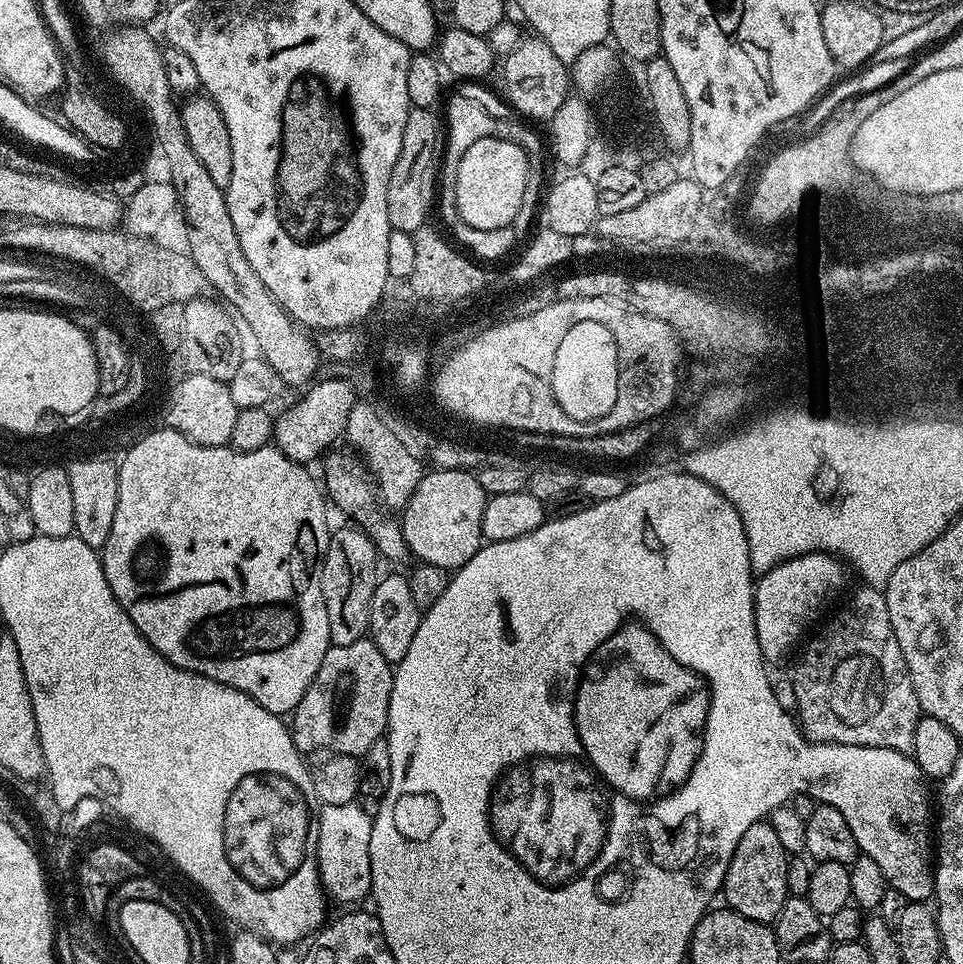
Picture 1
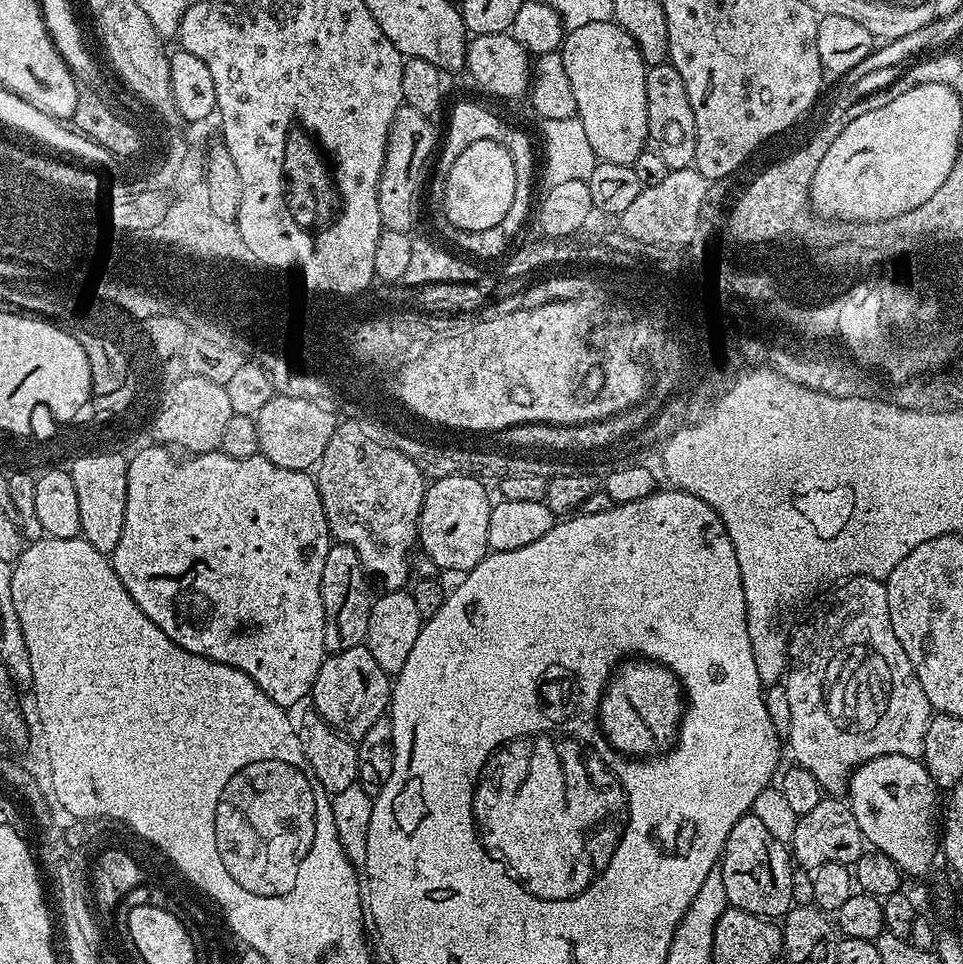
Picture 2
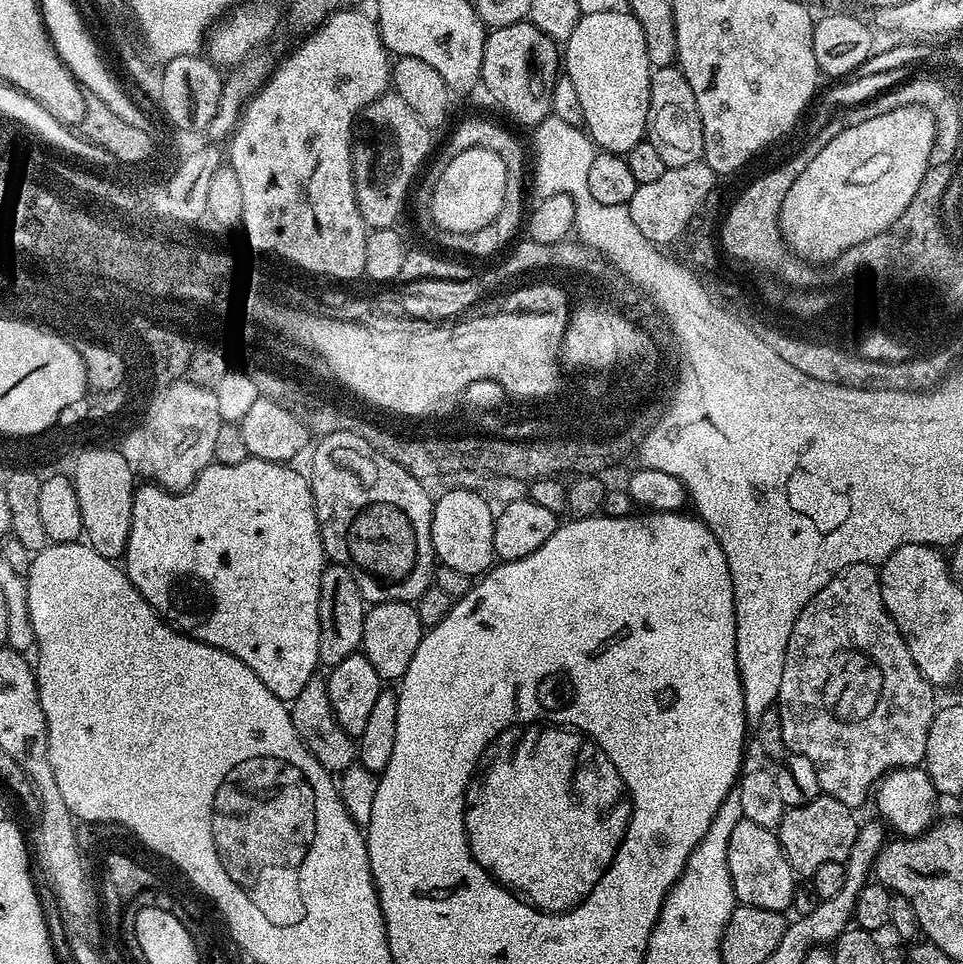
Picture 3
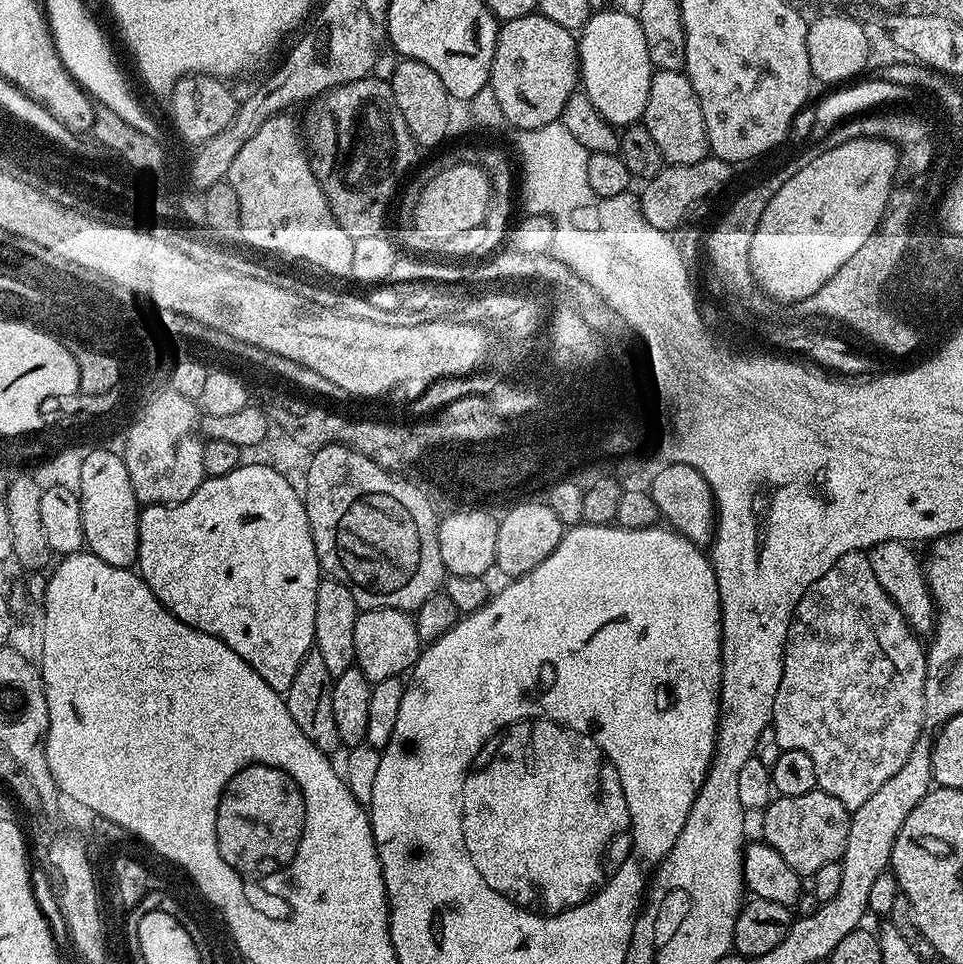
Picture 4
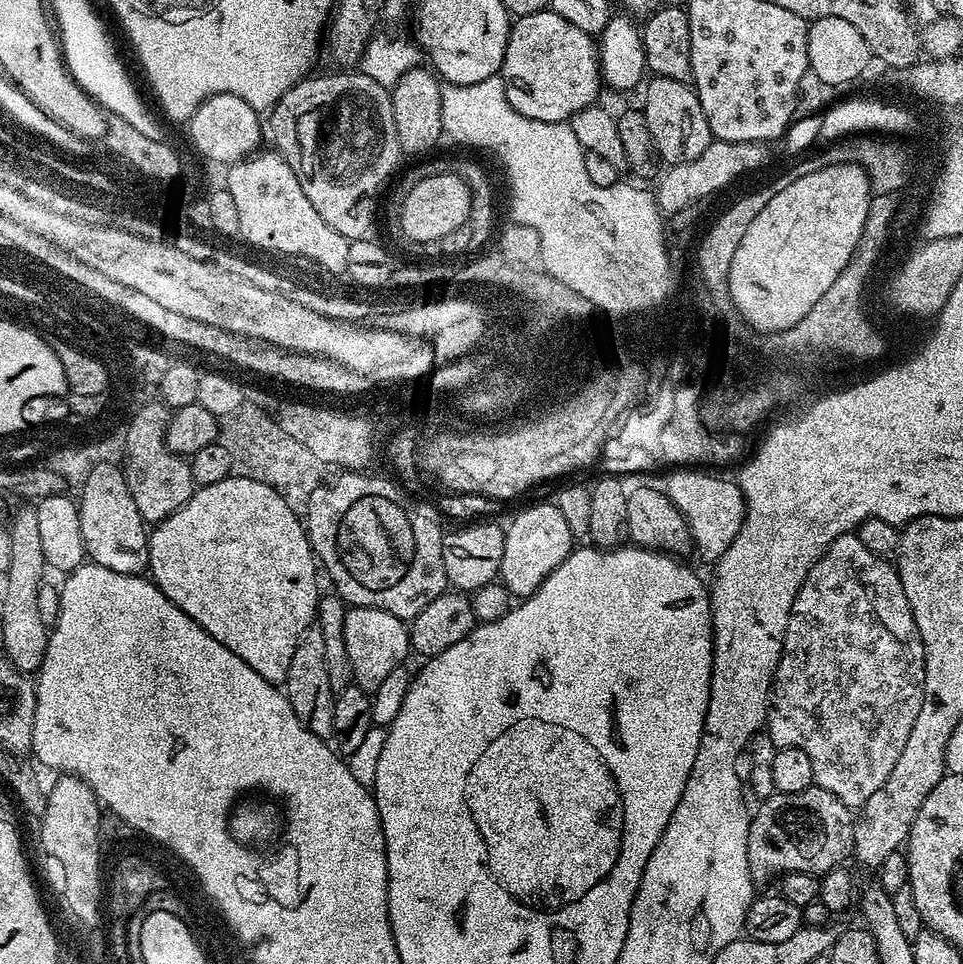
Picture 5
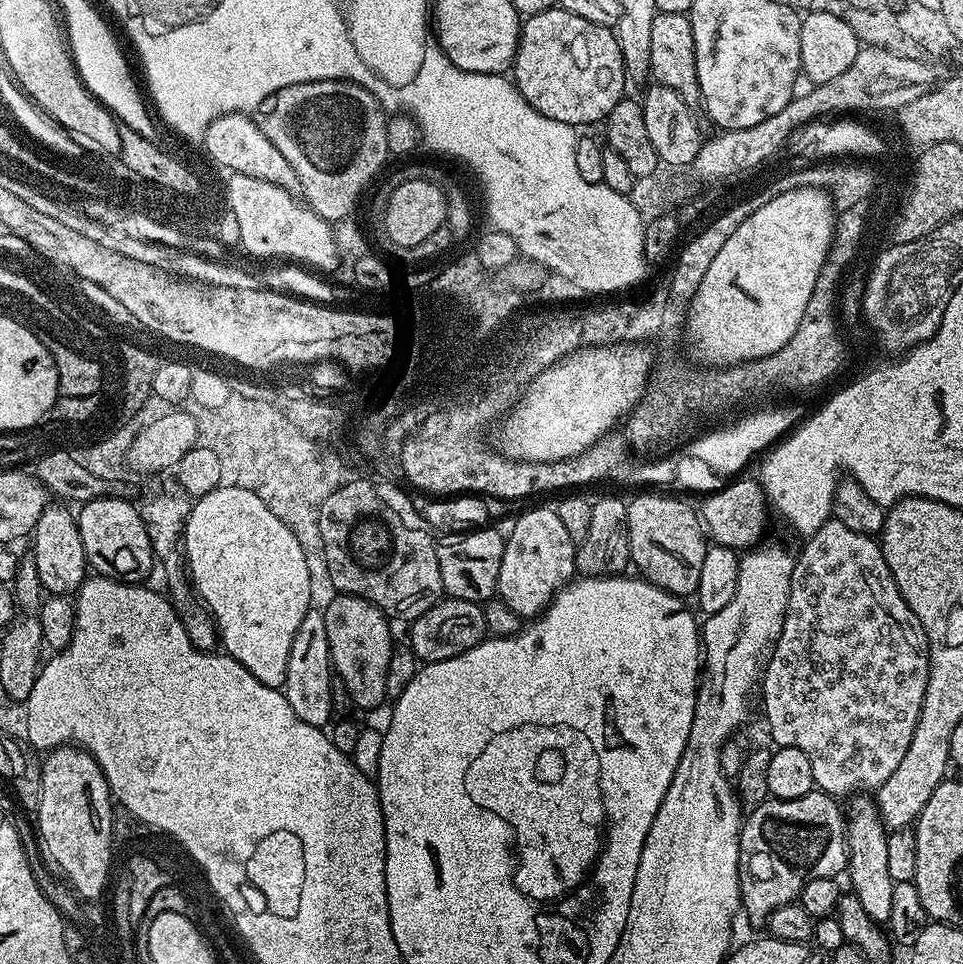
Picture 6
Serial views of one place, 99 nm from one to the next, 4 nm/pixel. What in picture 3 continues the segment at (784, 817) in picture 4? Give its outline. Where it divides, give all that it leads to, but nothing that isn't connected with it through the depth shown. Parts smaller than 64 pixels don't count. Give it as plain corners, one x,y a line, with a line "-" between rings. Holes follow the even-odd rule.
821,794
796,808
788,808
778,825
780,845
790,862
793,873
810,878
818,866
826,862
843,862
854,846
858,827
857,813
842,802
-
801,872
801,873
800,873
-
804,875
804,876
802,876

